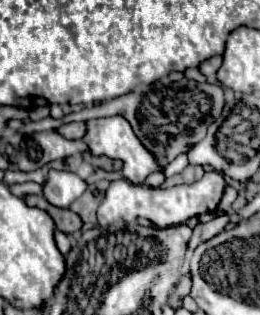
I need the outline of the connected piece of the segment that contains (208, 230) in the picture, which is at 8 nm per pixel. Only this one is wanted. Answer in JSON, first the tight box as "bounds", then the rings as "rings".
{"bounds":[188,215,228,251],"rings":[[[226,215],[216,217],[214,221],[210,221],[210,223],[206,223],[206,225],[196,225],[196,227],[194,227],[194,235],[192,235],[190,243],[188,243],[188,251],[194,251],[202,241],[208,241],[208,239],[212,239],[214,235],[218,235],[218,233],[224,229],[224,225],[228,225],[228,217],[226,217]]]}

